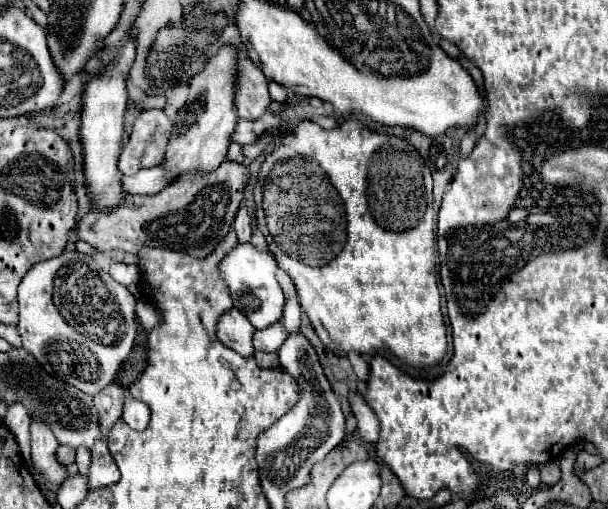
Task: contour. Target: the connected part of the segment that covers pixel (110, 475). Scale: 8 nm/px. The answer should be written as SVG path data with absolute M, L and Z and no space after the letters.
M97 441L91 449L91 467L89 467L89 487L105 487L119 481L119 469L109 447L97 447Z

